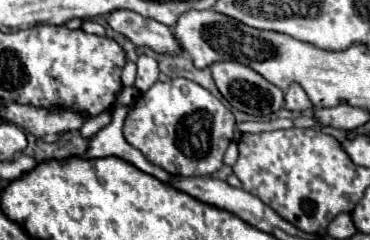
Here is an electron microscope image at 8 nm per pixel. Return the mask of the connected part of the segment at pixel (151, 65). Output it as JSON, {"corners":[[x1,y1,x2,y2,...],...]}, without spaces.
{"corners":[[140,56,136,66,138,66,138,74,136,74,134,86,138,92,146,92,158,80,158,74,160,74,158,62,150,56]]}

